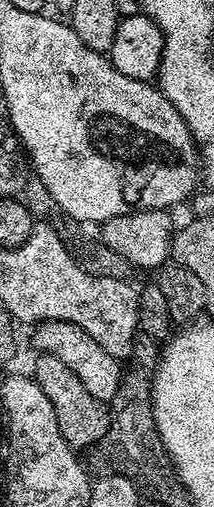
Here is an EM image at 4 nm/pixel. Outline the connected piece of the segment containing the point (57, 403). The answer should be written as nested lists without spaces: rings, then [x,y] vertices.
[[[38,354],[36,358],[31,377],[39,389],[47,393],[47,401],[51,401],[51,409],[55,409],[55,421],[59,421],[59,433],[63,433],[69,446],[74,449],[96,448],[109,428],[110,408],[91,397],[91,393],[83,389],[83,381],[79,381],[79,377],[75,377],[75,373],[59,361],[59,357]]]

